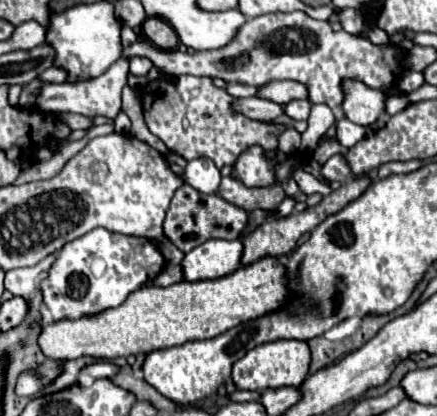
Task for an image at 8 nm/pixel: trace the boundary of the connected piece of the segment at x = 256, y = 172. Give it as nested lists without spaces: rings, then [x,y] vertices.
[[[255,144],[239,154],[239,158],[233,164],[231,176],[247,188],[267,188],[277,184],[275,168],[285,158],[287,156],[279,150],[273,156],[269,156],[259,144]]]

